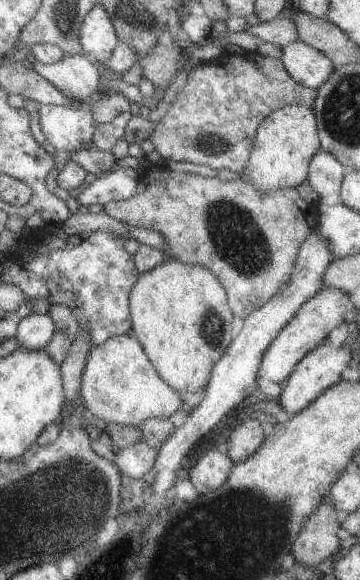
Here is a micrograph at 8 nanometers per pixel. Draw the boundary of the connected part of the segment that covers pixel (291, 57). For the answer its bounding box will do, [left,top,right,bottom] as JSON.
[280,40,335,90]

